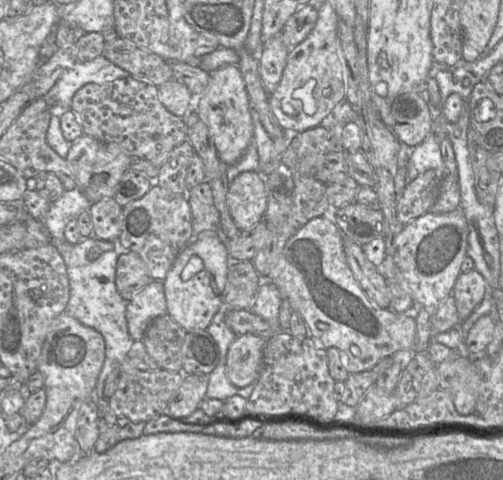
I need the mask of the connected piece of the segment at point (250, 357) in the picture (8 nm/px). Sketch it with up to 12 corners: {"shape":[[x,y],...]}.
{"shape":[[239,334],[226,375],[236,387],[259,377],[266,339]]}

